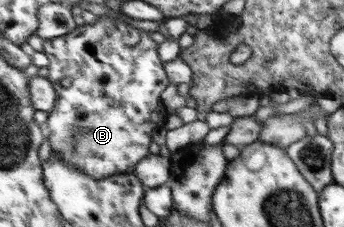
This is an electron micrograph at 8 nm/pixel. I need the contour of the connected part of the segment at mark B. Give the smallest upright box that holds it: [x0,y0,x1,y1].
[43,17,170,179]

